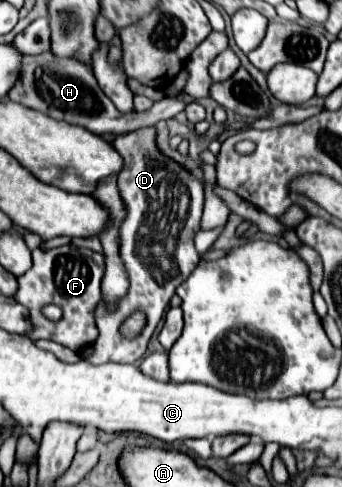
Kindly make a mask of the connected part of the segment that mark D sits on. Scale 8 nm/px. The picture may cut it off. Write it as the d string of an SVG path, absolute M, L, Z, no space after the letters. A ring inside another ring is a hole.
M146 127L146 129L138 129L134 133L128 133L128 135L118 135L112 143L112 147L124 157L124 167L118 175L118 185L120 185L122 199L128 207L128 217L126 217L124 225L120 227L120 255L122 255L122 261L128 269L132 289L128 291L128 297L124 297L124 301L120 301L118 313L104 313L104 303L100 301L100 305L96 309L96 325L98 325L100 337L96 339L94 353L88 359L94 365L138 363L142 359L142 355L146 353L148 341L150 341L156 325L160 323L164 309L170 303L176 287L196 269L196 263L198 263L198 251L194 247L194 235L200 229L200 217L202 217L202 209L204 209L204 187L186 169L168 161L158 151L154 137L156 137L156 131L152 127ZM134 311L144 311L146 323L144 323L144 329L136 337L130 339L130 337L124 337L120 333L120 327Z

